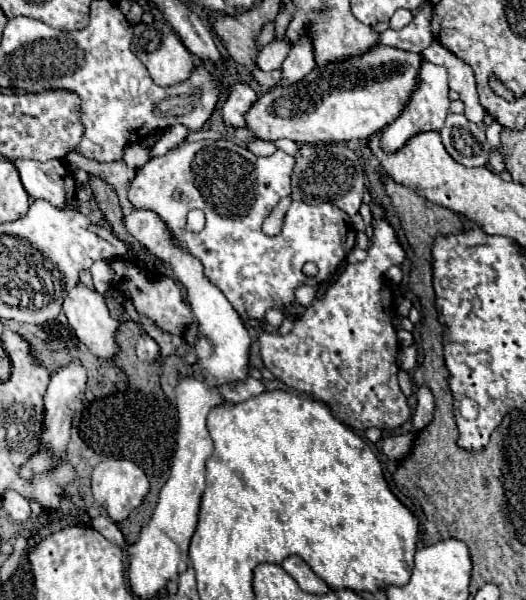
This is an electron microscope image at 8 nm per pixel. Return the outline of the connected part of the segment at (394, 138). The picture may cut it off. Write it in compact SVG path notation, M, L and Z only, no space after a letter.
M427 58L421 60L421 68L419 68L419 74L417 74L417 88L411 92L405 108L401 110L399 118L389 124L385 130L383 130L383 136L381 136L381 148L385 152L395 152L399 150L411 136L415 136L417 132L423 132L423 130L435 130L439 132L443 128L443 122L445 122L445 116L449 112L449 86L447 86L447 68L445 66L437 66L433 62L429 62Z

